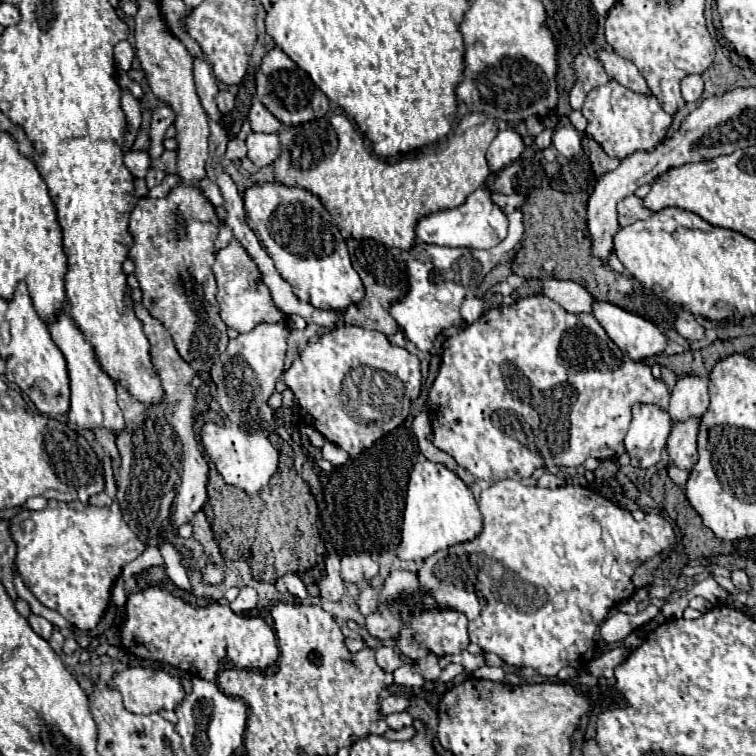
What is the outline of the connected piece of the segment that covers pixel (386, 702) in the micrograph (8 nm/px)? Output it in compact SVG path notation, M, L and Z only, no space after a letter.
M390 695L386 699L380 701L380 711L384 715L390 715L390 713L398 713L398 711L406 711L410 705L410 701L402 695Z

